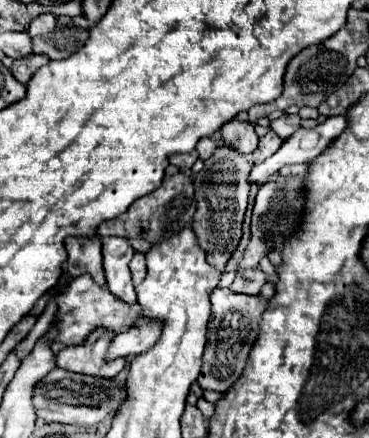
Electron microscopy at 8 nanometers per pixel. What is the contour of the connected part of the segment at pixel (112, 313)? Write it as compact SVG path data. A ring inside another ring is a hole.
M88 273L76 277L64 289L64 293L56 297L56 301L58 301L56 319L60 321L56 341L62 341L64 345L80 345L82 339L86 339L86 335L96 327L108 327L114 333L126 331L142 317L142 305L140 303L118 301L118 297L114 293L110 293L108 285L98 285L92 279L92 275L88 275Z

